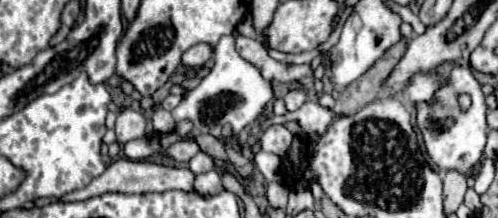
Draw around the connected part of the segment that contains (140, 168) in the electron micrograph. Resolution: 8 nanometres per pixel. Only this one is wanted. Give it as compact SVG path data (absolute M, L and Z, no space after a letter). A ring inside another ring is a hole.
M120 159L120 161L114 161L112 165L108 165L106 171L100 177L92 179L92 183L86 185L84 189L64 195L62 201L84 201L84 199L104 195L104 193L152 193L152 191L162 191L162 187L176 187L182 191L192 191L192 183L194 183L194 175L184 167L178 169L178 167L156 165L150 161Z

